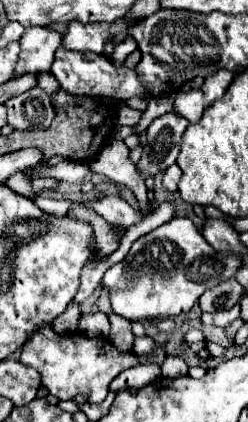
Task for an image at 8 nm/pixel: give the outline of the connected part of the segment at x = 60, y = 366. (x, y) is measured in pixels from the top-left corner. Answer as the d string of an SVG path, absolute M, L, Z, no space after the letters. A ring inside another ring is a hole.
M40 326L40 330L36 330L36 334L32 334L32 338L22 346L20 362L38 370L42 386L46 386L46 390L58 400L70 400L80 394L88 402L96 404L106 398L110 382L122 370L140 364L140 356L134 352L120 352L106 338L88 338L84 334L58 336L52 326Z

